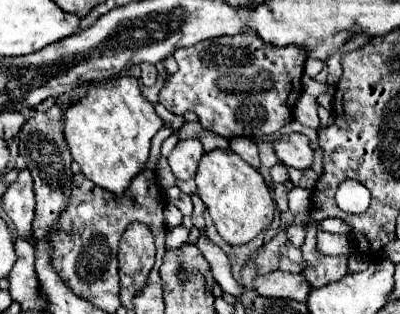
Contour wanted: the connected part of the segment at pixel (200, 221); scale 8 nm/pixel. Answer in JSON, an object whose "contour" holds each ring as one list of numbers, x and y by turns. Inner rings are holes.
{"contour":[[191,195,193,203,195,203,195,209,193,209,193,215,191,215,191,223,201,231,201,235,205,235,205,219,203,219,203,201,199,199,199,195]]}

